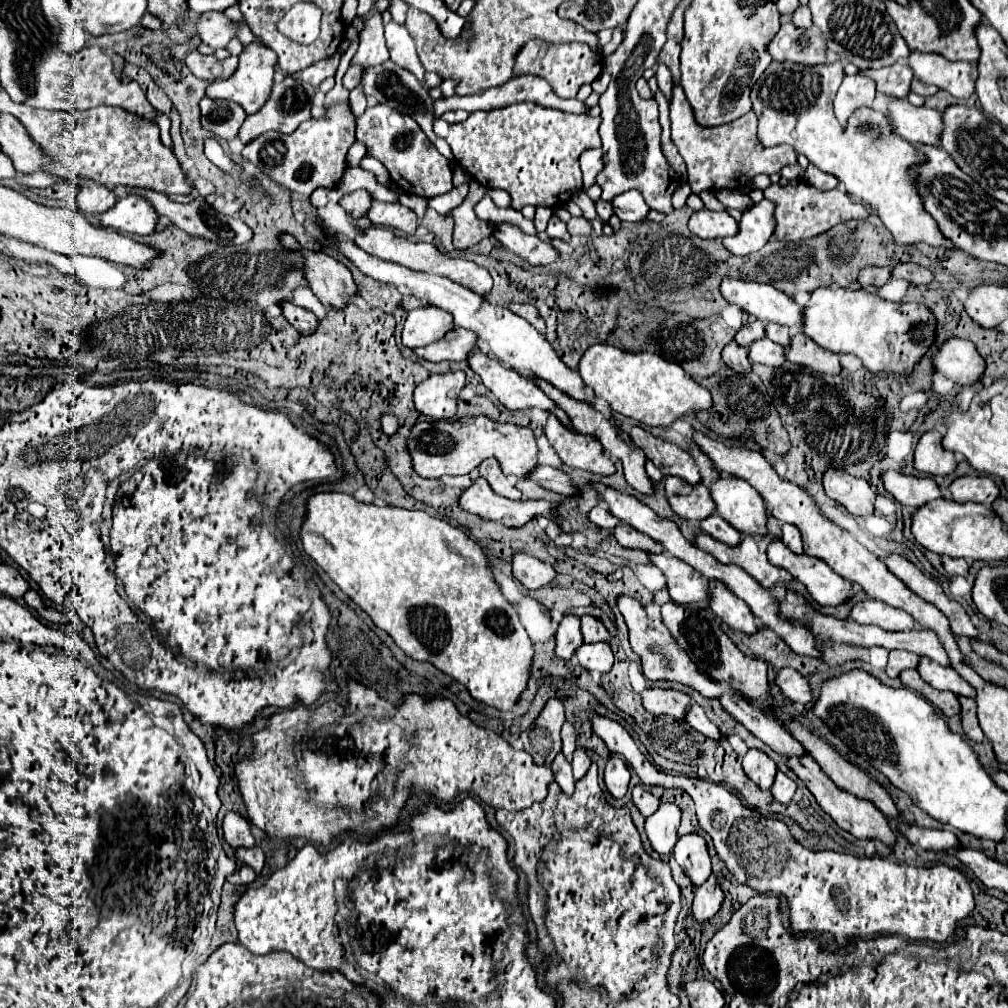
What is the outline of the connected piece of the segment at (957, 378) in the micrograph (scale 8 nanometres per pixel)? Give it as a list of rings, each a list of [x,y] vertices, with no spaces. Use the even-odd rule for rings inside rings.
[[[951,338],[933,356],[935,370],[959,386],[975,384],[985,372],[985,360],[969,340]]]

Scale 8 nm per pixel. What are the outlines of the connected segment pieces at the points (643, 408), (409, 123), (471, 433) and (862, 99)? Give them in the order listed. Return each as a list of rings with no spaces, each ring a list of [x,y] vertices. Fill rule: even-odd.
[[[607,344],[589,346],[579,362],[579,376],[593,388],[595,396],[609,402],[615,412],[653,428],[667,428],[675,418],[681,418],[687,412],[709,410],[713,406],[711,394],[685,374],[679,364],[649,352],[631,354]]]
[[[385,104],[371,106],[363,116],[357,118],[357,140],[367,146],[373,158],[383,162],[383,166],[391,174],[391,182],[403,192],[433,198],[453,188],[449,160],[437,152],[433,142],[425,136],[425,132],[411,116],[405,116]]]
[[[485,416],[419,422],[409,430],[407,444],[413,470],[423,478],[469,474],[477,464],[487,458],[497,458],[501,472],[515,476],[527,476],[529,470],[537,464],[537,444],[529,428],[493,422]]]
[[[845,76],[843,84],[837,90],[837,96],[833,100],[835,116],[839,122],[847,122],[847,118],[863,106],[871,106],[875,98],[875,84],[867,76]]]

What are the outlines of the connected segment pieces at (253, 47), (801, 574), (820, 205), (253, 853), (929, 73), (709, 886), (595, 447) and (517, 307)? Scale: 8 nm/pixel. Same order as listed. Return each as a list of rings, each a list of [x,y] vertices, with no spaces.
[[[253,42],[253,44],[245,46],[243,52],[239,54],[239,66],[233,72],[233,76],[229,76],[227,80],[215,80],[215,82],[211,82],[209,88],[207,88],[207,96],[209,98],[233,100],[233,102],[241,104],[247,114],[255,114],[257,110],[263,108],[263,104],[271,96],[275,66],[277,66],[277,54],[273,50],[269,50],[269,48],[265,48],[263,44],[255,44]]]
[[[773,538],[767,546],[767,558],[773,566],[785,568],[795,580],[805,584],[807,592],[821,606],[837,606],[851,598],[851,582],[835,574],[823,560],[807,554],[793,554],[779,538]]]
[[[803,180],[771,184],[769,188],[765,188],[765,198],[775,204],[777,226],[775,226],[773,236],[783,242],[801,242],[817,234],[823,234],[841,222],[863,220],[869,216],[869,212],[859,202],[853,202],[851,196],[843,188],[821,192]]]
[[[237,848],[235,852],[237,860],[241,860],[245,866],[253,868],[257,874],[263,870],[263,864],[265,864],[265,854],[259,850],[259,848]]]
[[[911,50],[907,66],[923,84],[935,84],[957,98],[969,98],[975,92],[977,66],[973,62],[951,62],[941,54]]]
[[[709,876],[705,884],[701,884],[695,890],[695,900],[693,900],[693,916],[699,922],[705,922],[713,918],[723,904],[723,890],[719,888],[715,876]]]
[[[553,414],[547,416],[545,436],[559,454],[559,458],[563,460],[563,464],[601,476],[609,476],[615,472],[609,454],[601,448],[601,442],[595,436],[567,428]]]
[[[509,304],[509,310],[513,312],[513,314],[517,314],[517,316],[521,316],[521,318],[525,318],[535,330],[539,330],[541,334],[545,332],[545,322],[543,322],[543,318],[539,316],[539,312],[537,312],[537,308],[535,306],[531,306],[531,304]]]

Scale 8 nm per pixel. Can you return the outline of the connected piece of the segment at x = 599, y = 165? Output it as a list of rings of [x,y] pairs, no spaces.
[[[602,148],[587,149],[581,154],[581,170],[583,170],[583,186],[593,186],[595,176],[604,167]]]

